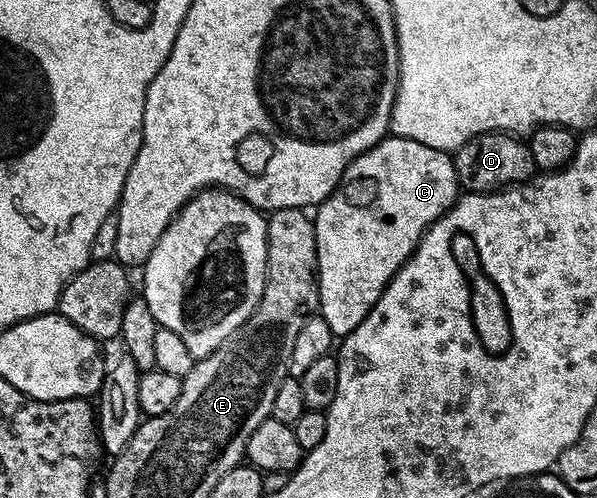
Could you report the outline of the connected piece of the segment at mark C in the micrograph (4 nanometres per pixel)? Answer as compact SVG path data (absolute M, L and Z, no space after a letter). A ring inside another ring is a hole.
M386 136L379 144L351 160L333 195L316 207L313 224L317 237L319 314L327 320L327 328L331 328L334 336L349 334L365 319L395 272L413 255L429 225L442 218L458 197L452 157L444 150L419 144L419 140Z

